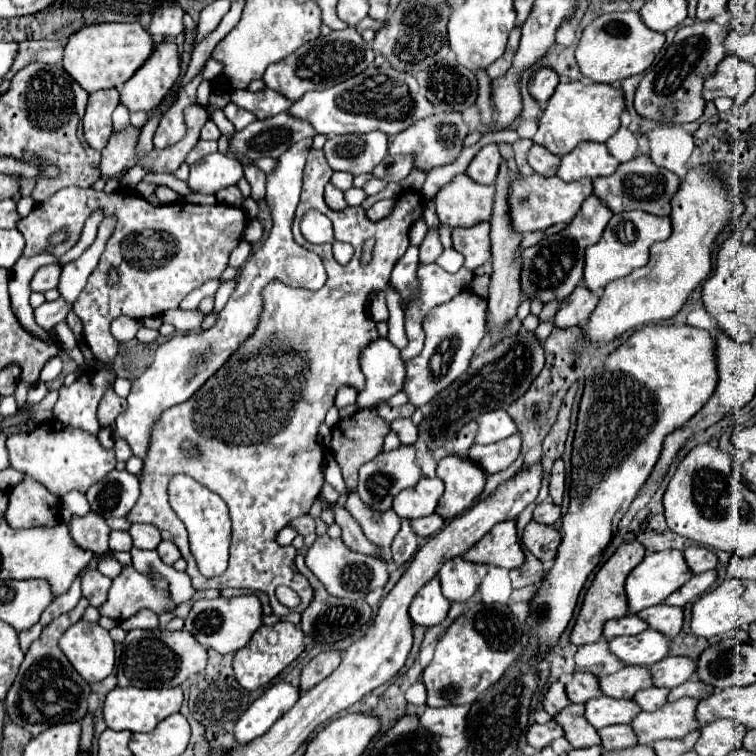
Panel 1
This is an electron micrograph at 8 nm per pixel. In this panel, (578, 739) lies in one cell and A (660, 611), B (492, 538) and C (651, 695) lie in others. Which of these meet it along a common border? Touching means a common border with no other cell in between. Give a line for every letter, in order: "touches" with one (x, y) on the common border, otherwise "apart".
A: apart
B: apart
C: apart

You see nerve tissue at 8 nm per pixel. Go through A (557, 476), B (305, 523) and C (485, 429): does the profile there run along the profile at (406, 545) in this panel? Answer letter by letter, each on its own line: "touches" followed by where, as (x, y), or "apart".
A: apart
B: apart
C: apart

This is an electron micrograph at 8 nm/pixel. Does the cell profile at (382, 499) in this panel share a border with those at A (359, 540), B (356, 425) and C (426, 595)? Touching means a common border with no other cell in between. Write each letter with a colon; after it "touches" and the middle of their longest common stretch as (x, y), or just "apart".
A: apart
B: touches (360, 468)
C: apart

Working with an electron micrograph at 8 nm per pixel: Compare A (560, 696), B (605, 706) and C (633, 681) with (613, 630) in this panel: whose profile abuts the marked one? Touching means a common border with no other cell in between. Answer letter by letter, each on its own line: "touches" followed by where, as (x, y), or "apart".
A: apart
B: apart
C: apart

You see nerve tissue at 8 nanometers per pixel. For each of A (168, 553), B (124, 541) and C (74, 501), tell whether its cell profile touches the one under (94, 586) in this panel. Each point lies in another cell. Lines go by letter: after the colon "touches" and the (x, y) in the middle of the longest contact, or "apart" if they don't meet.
A: apart
B: apart
C: apart

